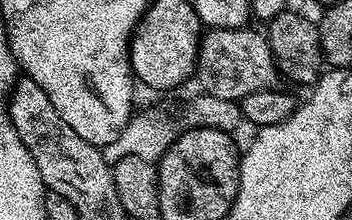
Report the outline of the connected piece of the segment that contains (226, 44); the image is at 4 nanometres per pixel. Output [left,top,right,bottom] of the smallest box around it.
[196,26,279,101]

